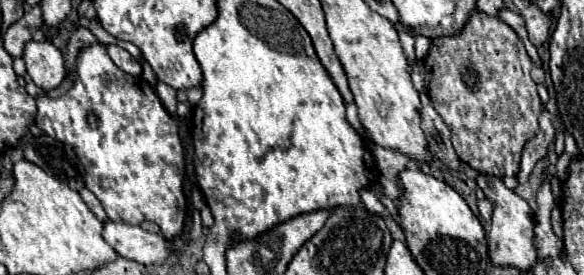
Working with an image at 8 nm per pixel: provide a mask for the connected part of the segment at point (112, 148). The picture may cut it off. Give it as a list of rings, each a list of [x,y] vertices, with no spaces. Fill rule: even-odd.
[[[93,45],[79,53],[77,57],[77,81],[61,97],[49,97],[47,93],[37,95],[37,117],[35,123],[53,139],[71,145],[75,155],[85,167],[85,185],[103,203],[111,221],[139,225],[143,221],[153,221],[161,227],[167,239],[181,233],[185,221],[187,201],[183,195],[185,177],[185,157],[183,145],[177,133],[177,123],[167,113],[153,87],[143,77],[133,77],[121,71],[107,55],[105,45]],[[87,115],[97,115],[97,127],[89,127]]]

